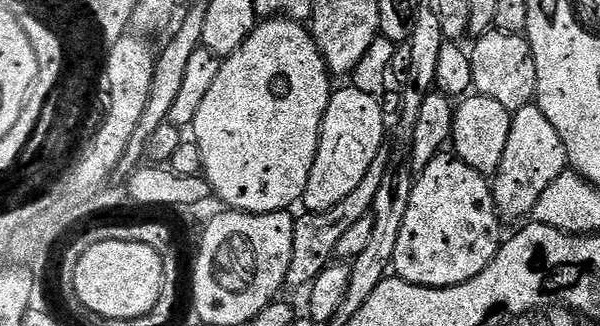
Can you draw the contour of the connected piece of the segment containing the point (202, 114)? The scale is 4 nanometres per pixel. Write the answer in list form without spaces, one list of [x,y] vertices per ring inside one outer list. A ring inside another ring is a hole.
[[[263,19],[256,24],[255,29],[220,64],[217,71],[217,80],[213,82],[213,88],[205,100],[201,102],[201,108],[197,110],[197,119],[193,126],[193,140],[201,151],[201,163],[203,164],[202,176],[205,177],[211,186],[211,192],[217,198],[224,201],[228,210],[237,213],[282,213],[290,210],[290,205],[298,206],[303,199],[305,183],[309,183],[309,171],[313,171],[313,159],[317,155],[319,146],[319,132],[323,126],[323,116],[329,107],[329,99],[333,92],[332,74],[327,68],[321,51],[315,45],[315,39],[311,36],[306,24],[289,21],[286,19]]]

